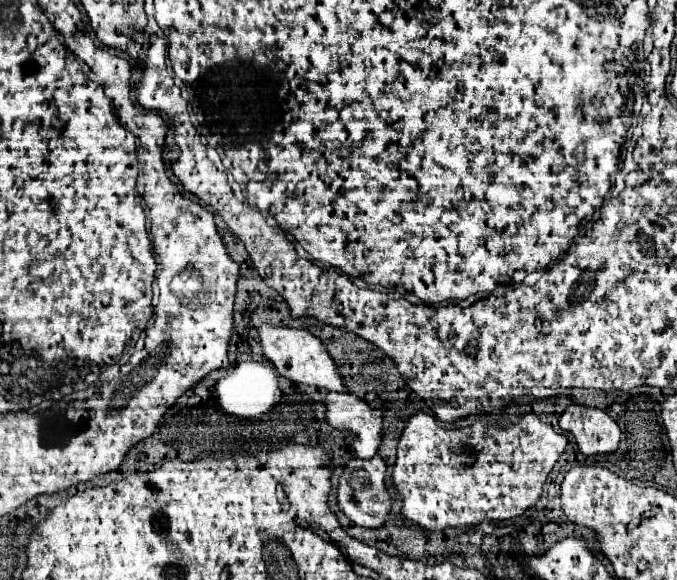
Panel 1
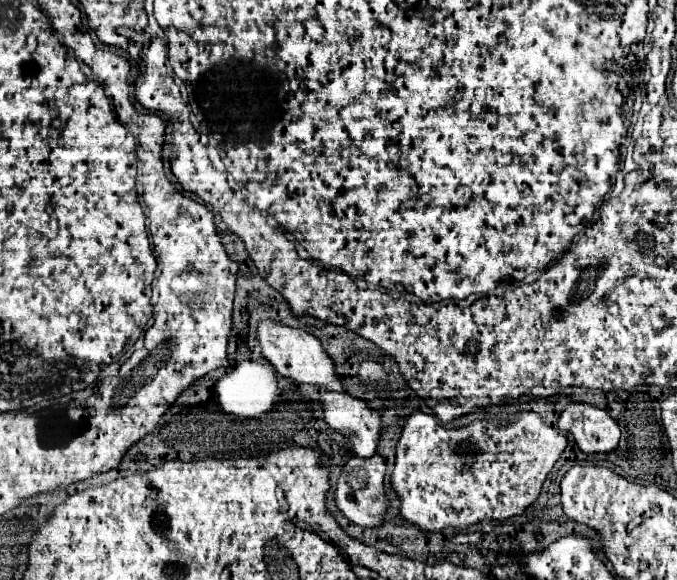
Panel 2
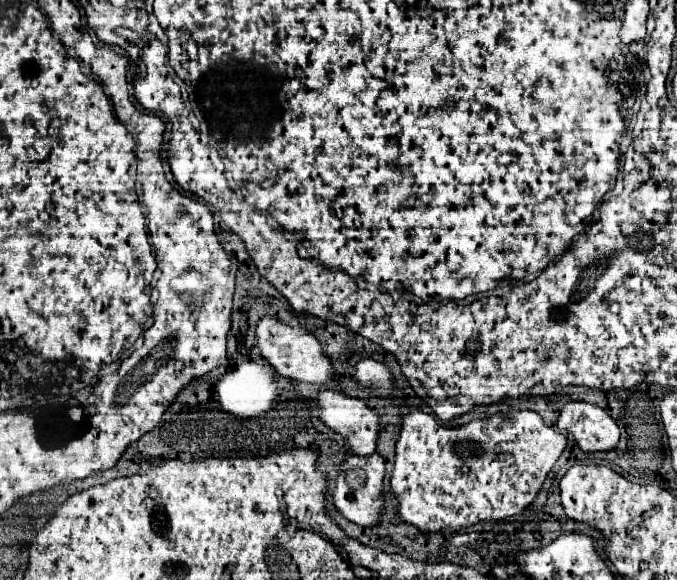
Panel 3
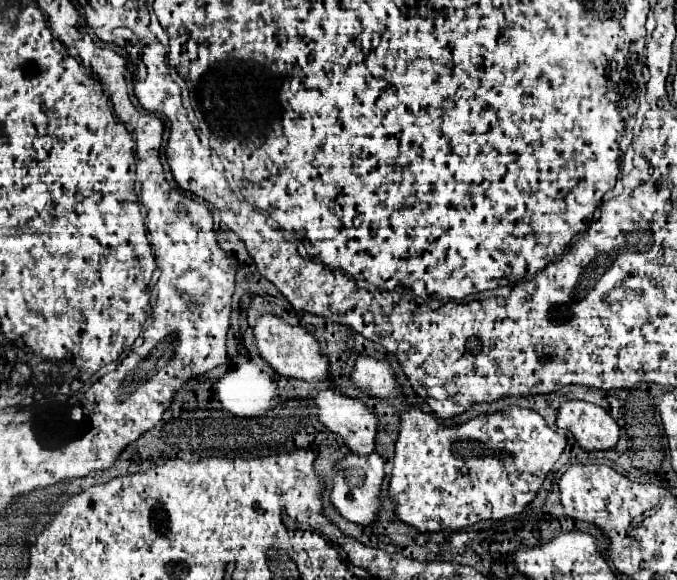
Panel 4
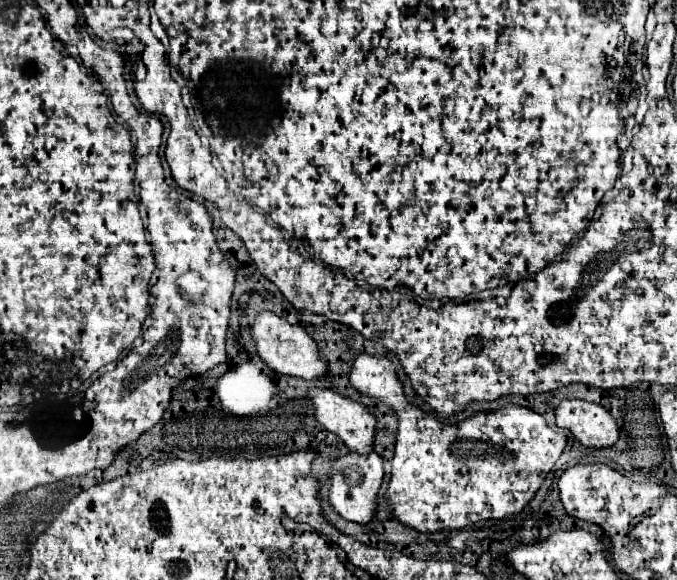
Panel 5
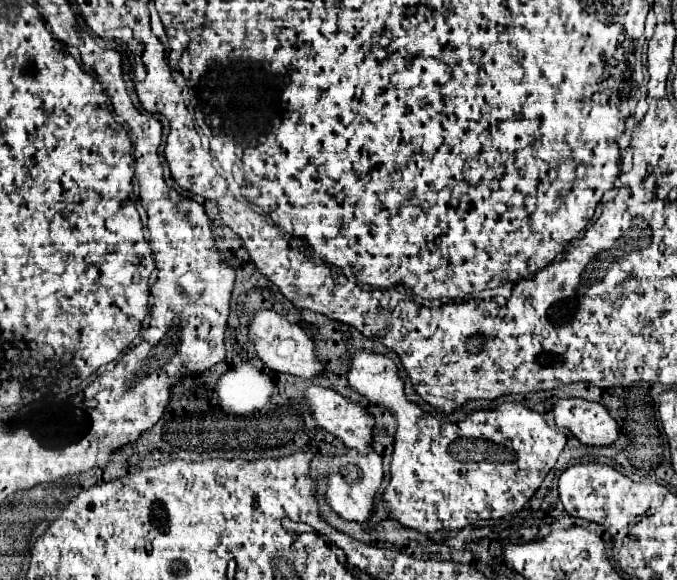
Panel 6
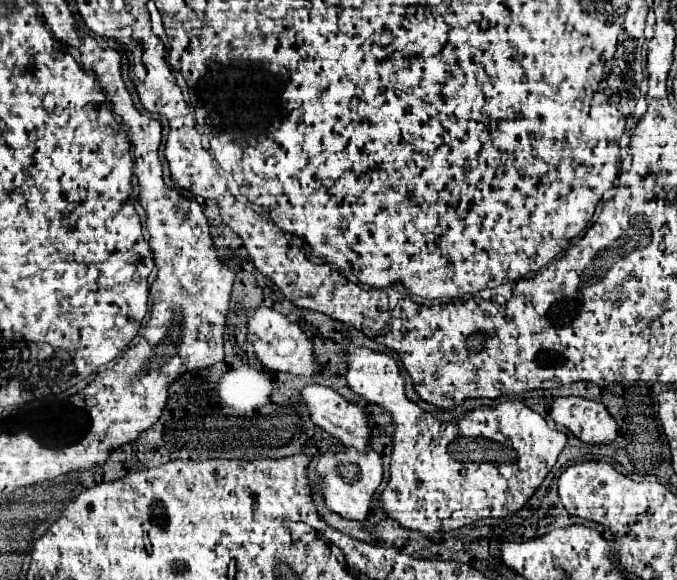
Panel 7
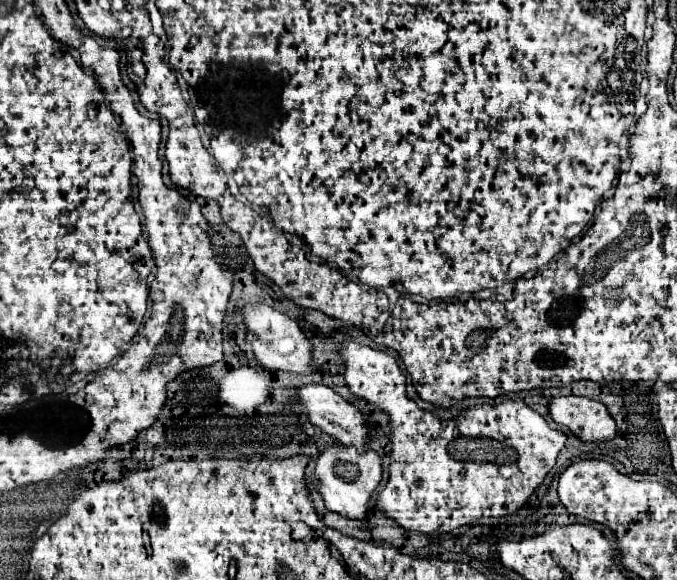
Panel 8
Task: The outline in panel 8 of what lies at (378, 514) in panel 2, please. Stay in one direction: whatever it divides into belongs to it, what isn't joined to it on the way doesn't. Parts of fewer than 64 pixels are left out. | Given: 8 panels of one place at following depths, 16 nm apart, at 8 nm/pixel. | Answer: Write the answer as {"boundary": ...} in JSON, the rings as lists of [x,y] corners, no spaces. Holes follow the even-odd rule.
{"boundary":[[[352,446],[328,448],[320,454],[320,460],[316,466],[316,478],[318,482],[314,482],[314,486],[320,490],[328,510],[338,512],[344,518],[362,520],[368,512],[370,496],[382,480],[382,460],[374,450],[358,452]]]}

